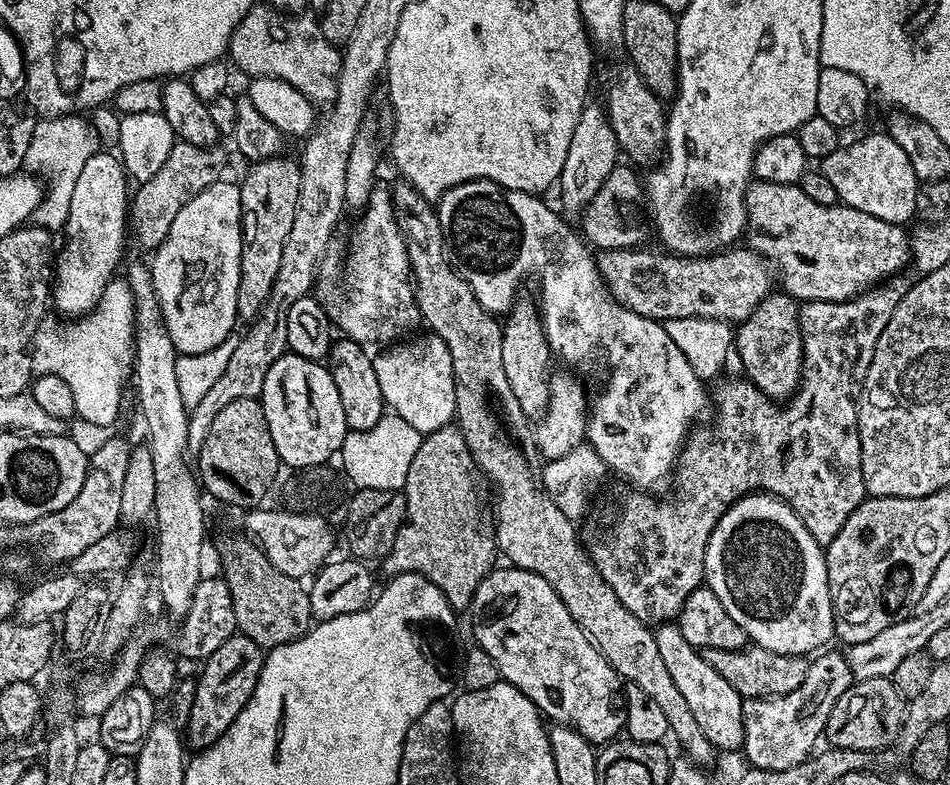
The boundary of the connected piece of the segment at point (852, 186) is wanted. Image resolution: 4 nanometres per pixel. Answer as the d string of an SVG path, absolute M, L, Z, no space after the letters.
M880 132L864 136L848 146L839 146L821 159L820 171L833 183L836 197L841 203L902 226L917 213L920 181L902 146L894 142L888 133Z

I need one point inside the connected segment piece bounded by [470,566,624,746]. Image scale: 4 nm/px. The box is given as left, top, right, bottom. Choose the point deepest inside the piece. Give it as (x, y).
(518, 619)

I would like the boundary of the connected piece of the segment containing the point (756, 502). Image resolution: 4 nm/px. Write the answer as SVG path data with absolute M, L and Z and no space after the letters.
M749 494L725 508L714 526L706 542L704 584L726 606L726 614L742 626L755 647L774 650L774 654L807 657L808 652L823 649L836 631L824 554L825 549L806 530L791 506L775 496Z

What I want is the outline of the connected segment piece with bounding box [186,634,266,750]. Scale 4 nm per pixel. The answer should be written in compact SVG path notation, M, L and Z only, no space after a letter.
M237 634L226 638L226 642L222 642L222 646L218 646L218 650L214 650L214 654L210 654L210 658L203 661L201 668L204 669L201 670L200 676L198 675L196 680L194 706L190 710L190 718L186 725L186 744L189 749L209 748L232 725L234 718L238 718L238 714L242 714L242 710L246 706L246 702L250 702L254 690L260 687L260 675L265 655L265 649L260 648L258 642Z

